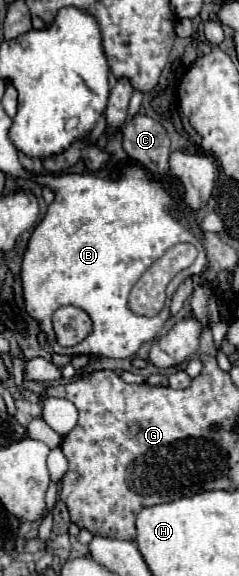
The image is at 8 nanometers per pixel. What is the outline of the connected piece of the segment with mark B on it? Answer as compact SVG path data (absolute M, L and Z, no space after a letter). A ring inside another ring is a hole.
M128 163L120 169L118 179L100 179L94 175L46 175L44 187L50 187L54 191L54 201L48 207L48 213L34 229L28 249L24 253L22 261L22 289L24 289L24 303L26 311L40 321L44 333L48 335L48 343L52 345L54 353L62 355L104 355L114 359L126 359L132 357L142 343L150 343L156 333L164 327L164 323L170 317L170 297L174 289L190 275L200 275L208 267L206 251L202 251L202 241L194 231L190 231L186 225L182 225L174 217L174 207L178 207L180 193L166 181L166 179L154 179L142 165ZM178 243L192 243L198 249L196 261L180 271L166 287L166 305L156 317L140 317L134 315L128 309L128 295L134 283L142 277L142 273L160 259L170 247ZM62 305L74 305L84 309L92 319L92 332L81 343L73 347L60 347L52 329L52 313Z

